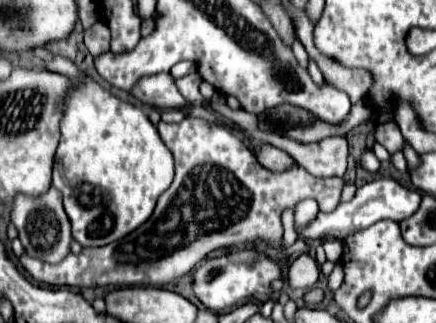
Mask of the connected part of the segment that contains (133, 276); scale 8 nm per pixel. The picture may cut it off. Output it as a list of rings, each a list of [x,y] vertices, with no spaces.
[[[186,117],[176,125],[160,121],[158,133],[174,155],[176,177],[160,195],[150,219],[120,241],[96,249],[82,249],[80,255],[70,253],[60,263],[46,263],[22,253],[20,263],[34,281],[56,287],[162,287],[186,275],[202,257],[220,247],[232,247],[258,237],[278,247],[282,239],[280,213],[302,199],[316,199],[320,211],[334,211],[340,203],[343,178],[312,177],[300,165],[284,173],[268,171],[258,163],[248,145],[224,125]]]

